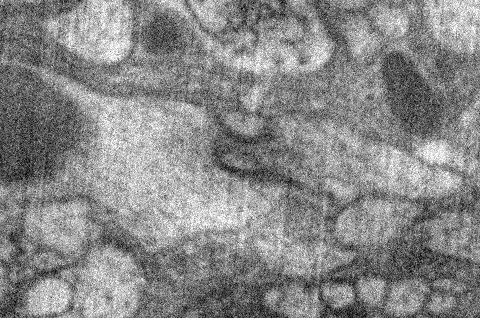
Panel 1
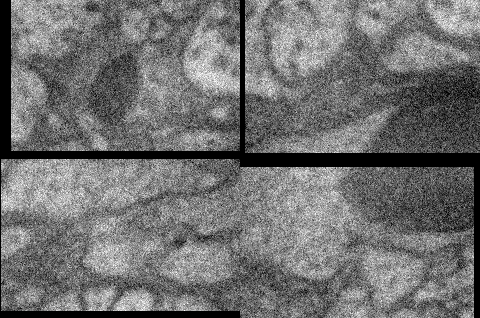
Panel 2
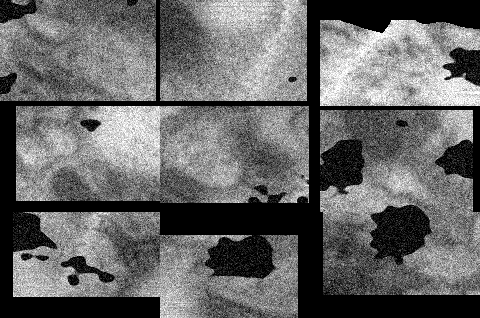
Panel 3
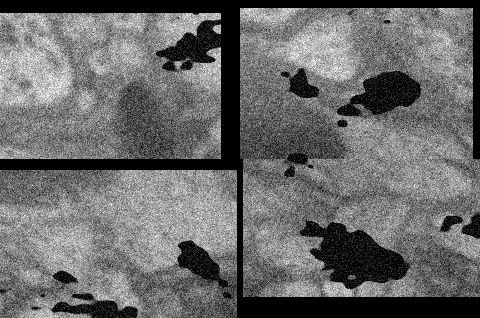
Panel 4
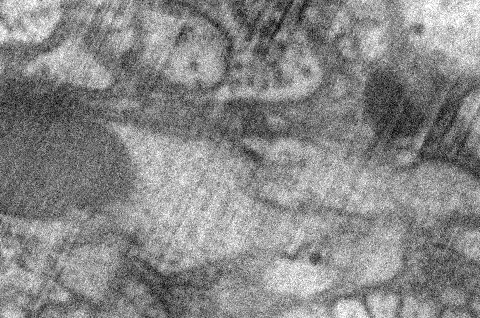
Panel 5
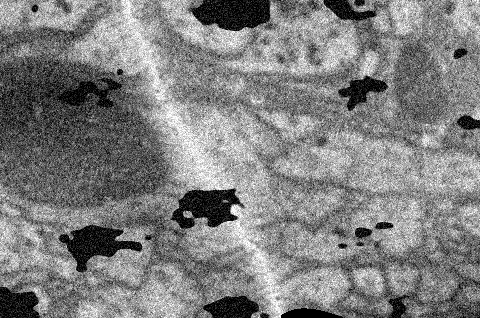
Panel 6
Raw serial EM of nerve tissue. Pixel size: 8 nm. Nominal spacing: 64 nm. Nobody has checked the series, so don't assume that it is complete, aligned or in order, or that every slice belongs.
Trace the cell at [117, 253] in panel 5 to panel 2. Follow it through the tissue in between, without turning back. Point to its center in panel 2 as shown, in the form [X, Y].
[392, 276]

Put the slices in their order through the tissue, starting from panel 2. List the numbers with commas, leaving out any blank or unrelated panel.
2, 5, 6, 4, 3, 1

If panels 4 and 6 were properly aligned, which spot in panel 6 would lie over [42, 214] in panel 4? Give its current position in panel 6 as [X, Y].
[84, 211]

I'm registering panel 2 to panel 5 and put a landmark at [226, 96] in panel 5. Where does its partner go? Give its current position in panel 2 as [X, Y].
[264, 88]

